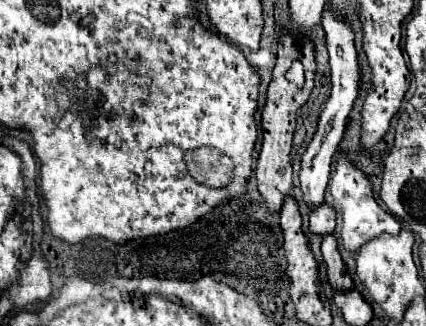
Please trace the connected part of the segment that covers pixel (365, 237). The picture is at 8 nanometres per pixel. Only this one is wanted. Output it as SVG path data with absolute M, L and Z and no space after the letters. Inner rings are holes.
M345 152L339 154L337 158L337 166L335 166L335 174L329 182L331 186L331 196L333 200L341 206L343 210L343 246L353 254L357 256L357 250L361 244L369 242L371 238L383 234L383 232L389 232L389 234L397 234L401 230L401 224L397 222L397 218L389 212L385 212L373 198L373 186L371 182L367 180L367 176L347 158Z

